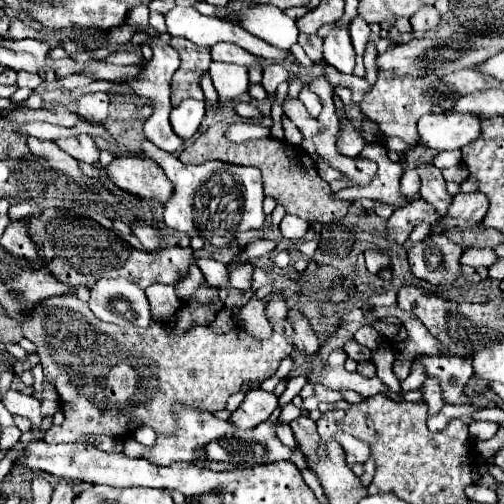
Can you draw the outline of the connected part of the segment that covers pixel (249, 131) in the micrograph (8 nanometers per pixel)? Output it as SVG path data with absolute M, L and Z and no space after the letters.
M233 123L227 129L227 137L235 143L241 143L247 139L267 139L269 127L265 127L261 123Z

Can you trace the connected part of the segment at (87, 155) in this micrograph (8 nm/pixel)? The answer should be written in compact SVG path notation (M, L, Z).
M75 135L75 137L65 137L65 139L57 139L55 141L65 153L69 153L71 157L75 157L77 161L85 161L89 165L93 165L95 161L99 161L99 149L95 145L95 141L89 135Z

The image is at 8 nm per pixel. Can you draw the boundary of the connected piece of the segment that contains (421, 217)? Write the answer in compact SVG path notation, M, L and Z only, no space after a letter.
M423 199L413 201L405 207L399 207L393 211L393 215L387 219L387 233L389 239L397 243L405 243L405 239L411 235L413 227L426 221L434 225L439 219L438 213Z

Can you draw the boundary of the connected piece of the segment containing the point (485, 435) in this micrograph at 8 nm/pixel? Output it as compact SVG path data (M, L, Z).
M473 421L469 425L469 435L477 441L485 441L485 439L491 439L495 437L499 425L497 423L489 423L489 421Z

